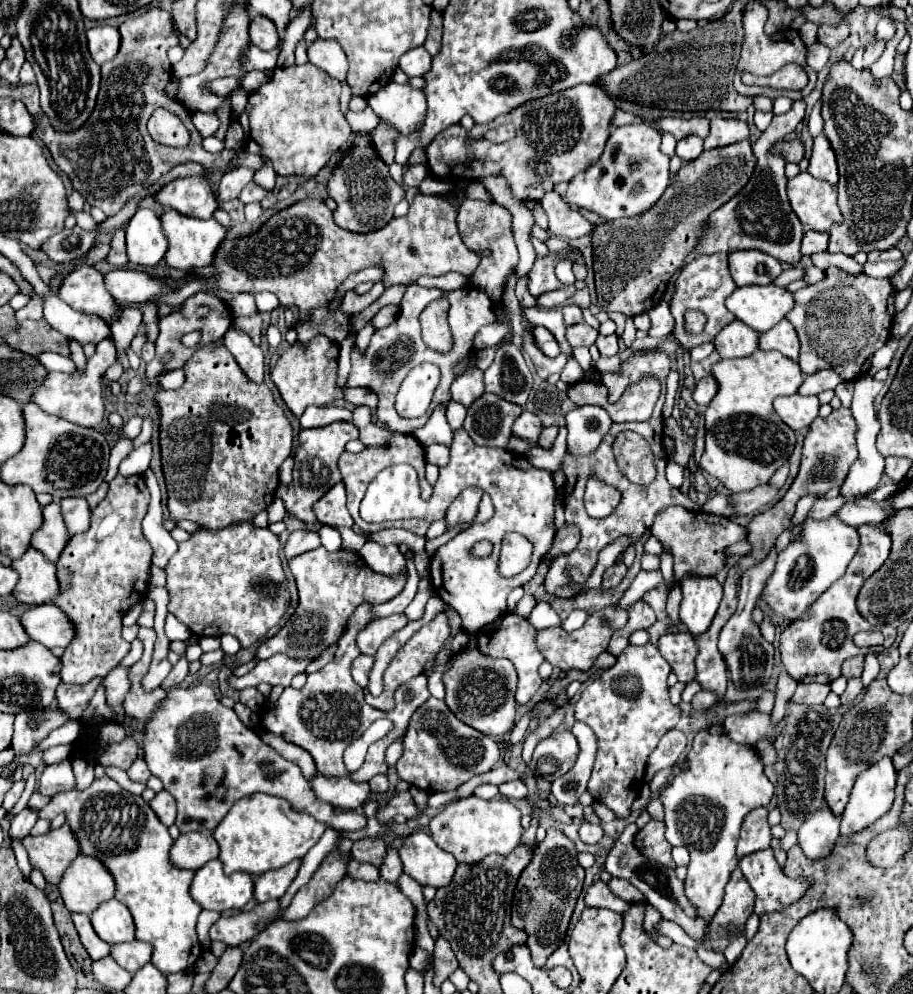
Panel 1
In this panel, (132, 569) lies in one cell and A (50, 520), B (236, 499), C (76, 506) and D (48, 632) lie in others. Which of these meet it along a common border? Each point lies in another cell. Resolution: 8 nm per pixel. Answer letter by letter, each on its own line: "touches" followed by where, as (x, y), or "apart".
A: touches (63, 550)
B: apart
C: touches (87, 528)
D: touches (70, 618)

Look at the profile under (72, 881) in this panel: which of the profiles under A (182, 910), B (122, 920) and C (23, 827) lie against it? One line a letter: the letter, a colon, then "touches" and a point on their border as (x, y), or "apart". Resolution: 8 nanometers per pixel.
A: touches (105, 867)
B: touches (101, 904)
C: apart

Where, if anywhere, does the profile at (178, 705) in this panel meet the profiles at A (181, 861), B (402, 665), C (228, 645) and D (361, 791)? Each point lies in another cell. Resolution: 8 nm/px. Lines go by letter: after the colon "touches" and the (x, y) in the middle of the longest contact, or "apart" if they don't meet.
A: touches (197, 830)
B: apart
C: apart
D: touches (327, 802)

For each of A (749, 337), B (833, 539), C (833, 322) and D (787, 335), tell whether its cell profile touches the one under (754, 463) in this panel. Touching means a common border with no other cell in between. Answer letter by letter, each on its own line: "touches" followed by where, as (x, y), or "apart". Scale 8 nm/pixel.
A: touches (740, 357)
B: apart
C: touches (800, 368)
D: touches (778, 352)

